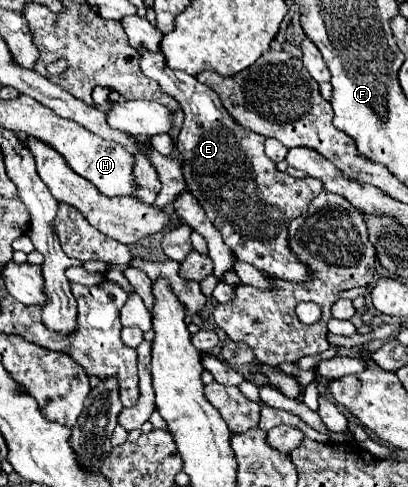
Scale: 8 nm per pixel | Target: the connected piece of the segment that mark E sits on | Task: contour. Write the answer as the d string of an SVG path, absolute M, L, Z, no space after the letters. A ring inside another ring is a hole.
M140 48L140 68L148 78L160 84L162 92L174 96L182 106L186 118L176 148L182 154L188 190L198 198L210 222L220 230L234 258L256 266L274 280L292 284L310 280L310 268L290 252L288 222L306 212L308 204L322 192L322 182L310 176L292 178L280 172L264 154L264 138L236 124L214 90L186 72L168 68L160 52Z

